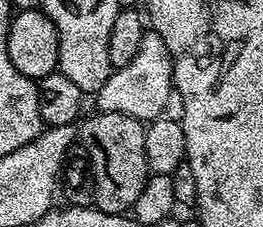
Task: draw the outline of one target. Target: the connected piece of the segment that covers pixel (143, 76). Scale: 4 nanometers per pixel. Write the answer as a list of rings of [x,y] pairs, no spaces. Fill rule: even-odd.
[[[152,29],[146,30],[143,41],[135,52],[135,58],[109,74],[107,81],[103,81],[100,94],[113,95],[111,110],[115,113],[123,113],[142,121],[162,118],[166,114],[165,106],[168,105],[169,98],[172,100],[175,95],[173,58],[163,37]]]

